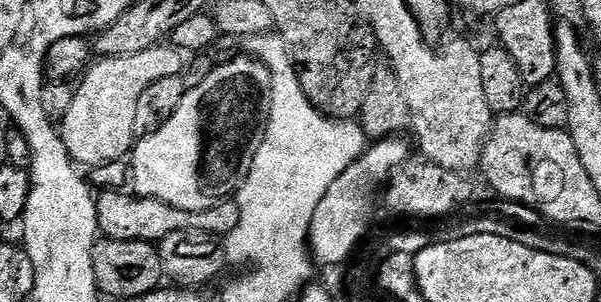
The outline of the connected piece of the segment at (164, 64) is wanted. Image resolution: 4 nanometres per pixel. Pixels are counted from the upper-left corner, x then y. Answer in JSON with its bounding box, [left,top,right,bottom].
[60,42,187,166]

